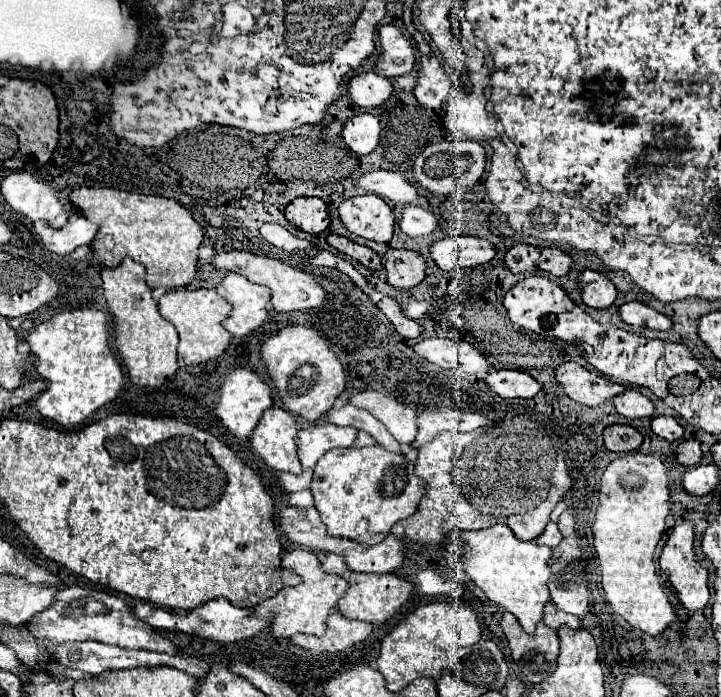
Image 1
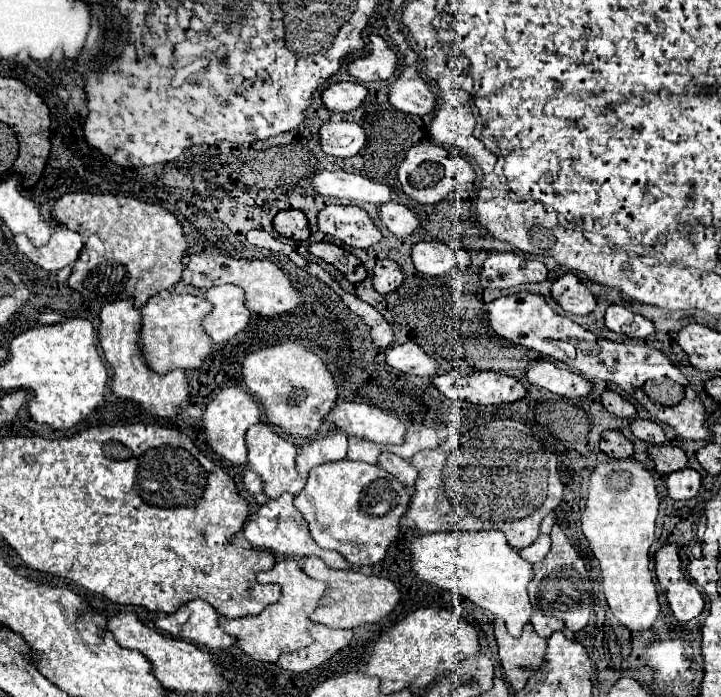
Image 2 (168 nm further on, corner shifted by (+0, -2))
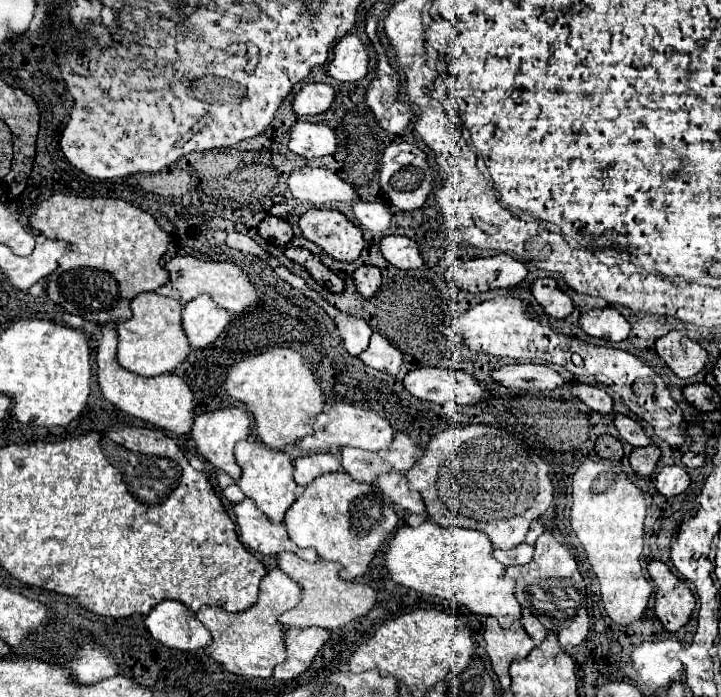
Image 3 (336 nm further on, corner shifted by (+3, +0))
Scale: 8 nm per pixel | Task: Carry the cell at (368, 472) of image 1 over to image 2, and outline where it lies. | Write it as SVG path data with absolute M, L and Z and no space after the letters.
M332 461L316 465L306 487L296 495L296 507L304 513L314 541L322 549L338 551L348 563L364 567L378 563L396 539L400 519L408 509L410 495L380 465L360 461Z

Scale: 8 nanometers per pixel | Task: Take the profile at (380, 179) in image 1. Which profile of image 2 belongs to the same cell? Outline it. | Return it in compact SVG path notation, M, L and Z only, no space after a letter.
M320 171L312 177L316 193L324 197L338 197L352 205L362 203L388 203L392 201L392 187L380 181L374 181L364 175L354 175L346 171Z

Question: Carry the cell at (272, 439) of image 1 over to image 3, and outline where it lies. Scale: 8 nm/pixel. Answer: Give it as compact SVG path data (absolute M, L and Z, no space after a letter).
M245 439L235 445L235 459L237 465L243 469L243 475L237 481L241 491L257 503L257 507L269 517L269 521L273 523L283 521L287 507L291 507L293 501L297 499L297 483L293 481L295 469L289 455L275 449L267 449L263 443L255 439Z

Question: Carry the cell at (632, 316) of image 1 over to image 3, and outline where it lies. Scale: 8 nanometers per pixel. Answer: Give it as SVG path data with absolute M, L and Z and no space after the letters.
M593 309L593 311L585 311L579 317L579 327L583 329L583 333L587 337L597 337L597 339L605 339L605 341L623 341L629 337L629 323L627 319L617 311L617 309Z

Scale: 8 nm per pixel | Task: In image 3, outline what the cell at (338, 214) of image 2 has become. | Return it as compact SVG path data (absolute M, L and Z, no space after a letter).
M311 209L299 217L301 235L319 245L329 257L351 263L365 247L363 233L335 209Z

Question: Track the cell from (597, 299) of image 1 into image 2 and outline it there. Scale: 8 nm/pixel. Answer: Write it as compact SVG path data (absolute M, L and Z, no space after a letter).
M574 273L558 277L558 281L552 285L552 297L562 305L564 311L574 315L588 315L598 305L594 293Z

